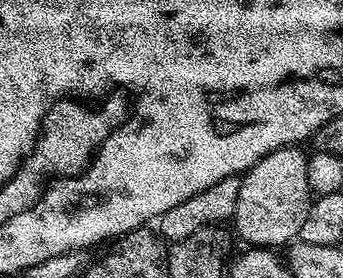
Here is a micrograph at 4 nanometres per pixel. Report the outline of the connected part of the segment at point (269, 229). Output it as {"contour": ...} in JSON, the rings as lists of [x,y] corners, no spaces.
{"contour":[[[299,146],[278,148],[242,173],[233,232],[238,239],[240,236],[244,240],[244,245],[275,250],[278,244],[287,246],[298,237],[313,201],[307,169],[308,153],[303,150]]]}

